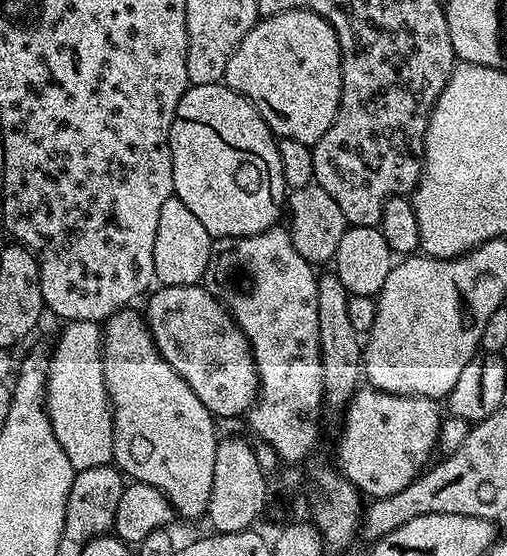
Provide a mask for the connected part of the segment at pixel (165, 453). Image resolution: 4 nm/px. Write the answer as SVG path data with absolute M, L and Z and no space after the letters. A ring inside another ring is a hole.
M135 307L126 309L118 309L111 317L102 322L103 330L103 374L105 375L105 387L107 388L107 397L111 400L111 430L113 431L113 461L116 466L131 481L140 481L149 487L157 487L157 491L161 491L169 499L169 503L173 506L176 514L182 517L200 517L202 518L207 512L207 504L209 503L209 491L213 489L213 459L217 459L217 447L219 446L220 434L215 434L216 418L205 407L205 403L201 403L201 399L197 399L197 395L193 395L193 387L189 387L189 383L185 383L185 379L181 379L181 375L177 375L177 371L173 371L173 367L169 367L169 363L165 363L163 356L157 351L157 347L151 338L151 332L147 329L147 319L142 312L139 313Z

